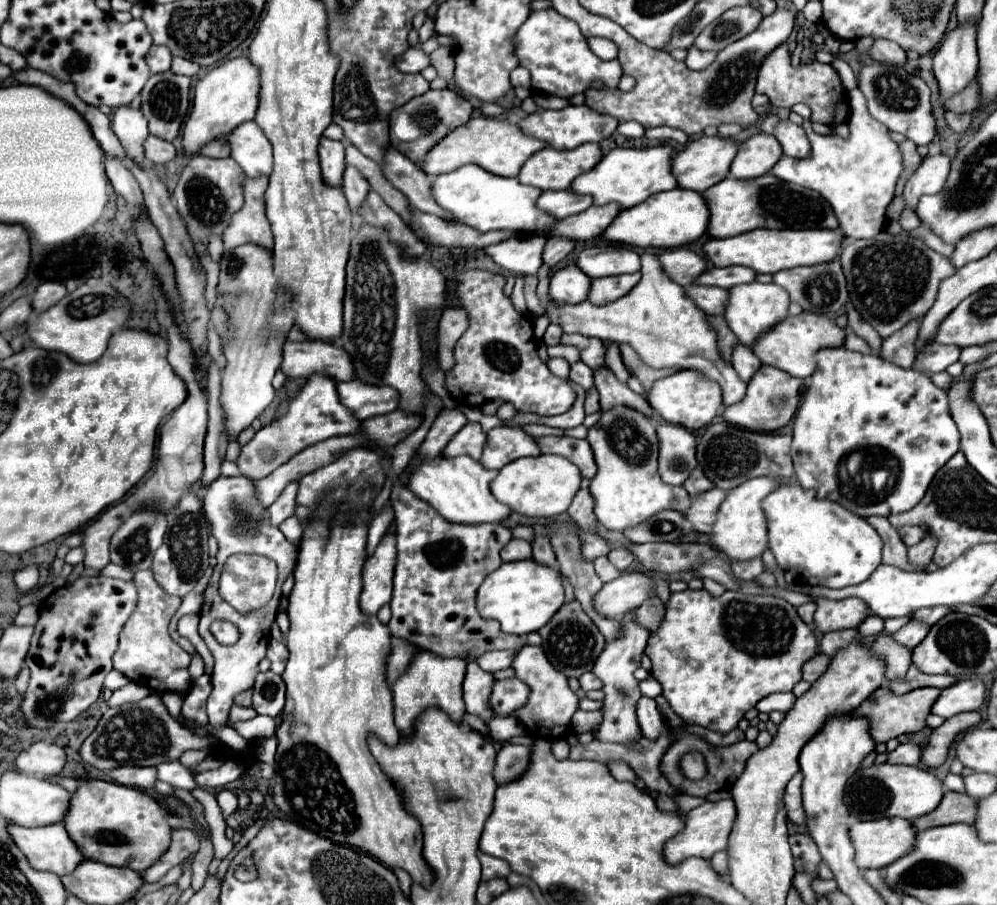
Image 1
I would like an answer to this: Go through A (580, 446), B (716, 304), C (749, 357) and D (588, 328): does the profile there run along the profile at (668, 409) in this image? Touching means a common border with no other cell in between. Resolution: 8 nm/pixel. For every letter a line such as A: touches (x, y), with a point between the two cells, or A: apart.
A: apart
B: apart
C: apart
D: touches (705, 378)

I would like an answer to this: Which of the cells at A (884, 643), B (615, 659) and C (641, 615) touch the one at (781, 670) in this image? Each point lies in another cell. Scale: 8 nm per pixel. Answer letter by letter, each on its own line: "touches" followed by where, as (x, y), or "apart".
A: apart
B: touches (646, 643)
C: touches (661, 620)

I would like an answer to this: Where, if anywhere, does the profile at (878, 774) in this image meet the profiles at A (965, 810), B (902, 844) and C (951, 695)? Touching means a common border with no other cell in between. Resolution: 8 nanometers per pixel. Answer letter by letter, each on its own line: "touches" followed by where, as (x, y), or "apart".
A: touches (930, 811)
B: touches (881, 818)
C: apart

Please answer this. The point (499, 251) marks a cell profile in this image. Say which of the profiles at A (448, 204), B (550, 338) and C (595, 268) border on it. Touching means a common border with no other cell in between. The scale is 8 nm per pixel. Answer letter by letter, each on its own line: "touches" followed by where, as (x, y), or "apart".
A: touches (531, 233)
B: apart
C: apart

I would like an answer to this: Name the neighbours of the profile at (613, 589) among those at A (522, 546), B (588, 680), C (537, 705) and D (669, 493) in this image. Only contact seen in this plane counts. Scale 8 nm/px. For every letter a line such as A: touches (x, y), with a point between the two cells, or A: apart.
A: apart
B: apart
C: apart
D: apart

